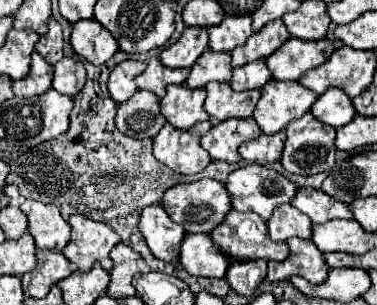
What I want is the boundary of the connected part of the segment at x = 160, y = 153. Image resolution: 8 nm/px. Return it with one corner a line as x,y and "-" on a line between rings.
200,122
184,132
164,124
154,138
154,158
178,174
202,172
212,158
200,146
200,138
210,128
210,122

